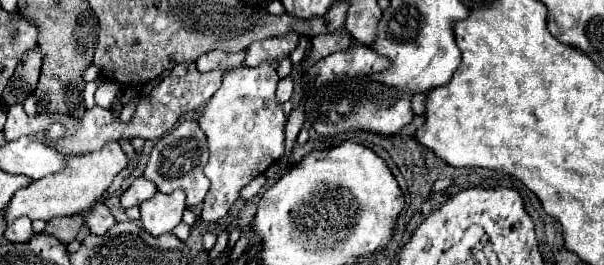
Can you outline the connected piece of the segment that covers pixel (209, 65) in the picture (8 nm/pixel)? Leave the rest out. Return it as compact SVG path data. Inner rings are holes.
M211 50L207 54L203 54L197 60L197 68L201 72L211 72L211 70L233 70L237 66L243 66L245 62L245 52L235 52L235 54L225 54L221 50Z

